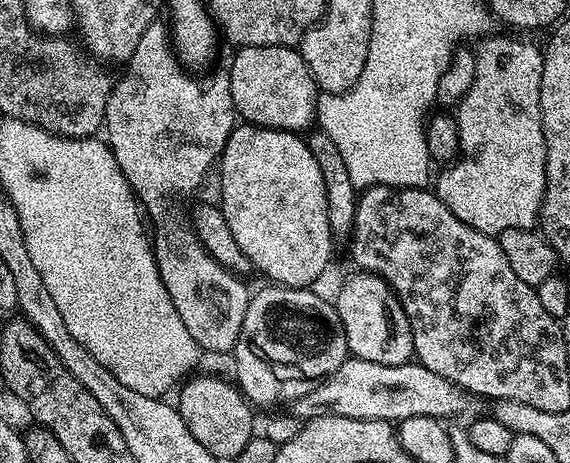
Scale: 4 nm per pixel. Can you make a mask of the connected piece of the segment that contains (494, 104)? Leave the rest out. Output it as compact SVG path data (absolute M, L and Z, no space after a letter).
M492 34L483 41L481 48L475 49L476 53L476 73L474 74L473 85L469 92L460 100L455 109L456 125L460 131L460 154L458 159L451 166L443 169L444 173L436 180L434 191L436 197L466 226L470 226L479 232L498 234L502 230L511 228L532 228L539 221L540 207L544 197L544 187L546 186L546 170L544 169L544 131L540 121L540 87L542 86L542 66L544 65L544 54L539 47L527 44L524 40L515 40L512 36L496 36Z

